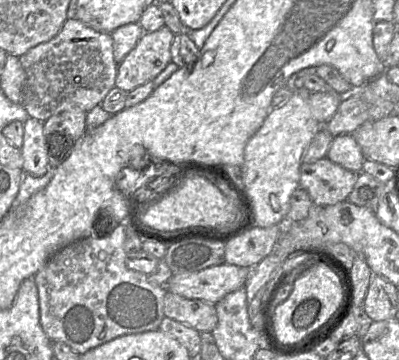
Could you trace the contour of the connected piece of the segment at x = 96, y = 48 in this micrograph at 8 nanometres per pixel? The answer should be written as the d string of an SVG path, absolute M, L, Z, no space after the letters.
M77 18L67 19L55 37L31 48L19 58L26 74L22 106L30 117L41 122L71 107L79 107L88 113L95 106L100 105L107 93L115 86L119 65L114 58L111 34L97 31Z

